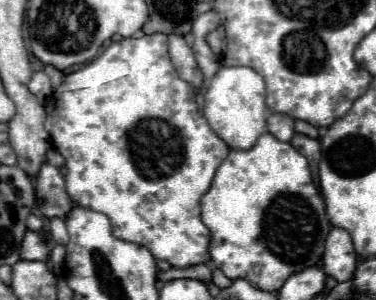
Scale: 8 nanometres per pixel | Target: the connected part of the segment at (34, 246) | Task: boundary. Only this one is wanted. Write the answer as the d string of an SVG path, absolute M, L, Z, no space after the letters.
M27 232L23 242L21 242L21 258L23 260L47 260L49 258L49 248L45 242L39 238L37 232Z

